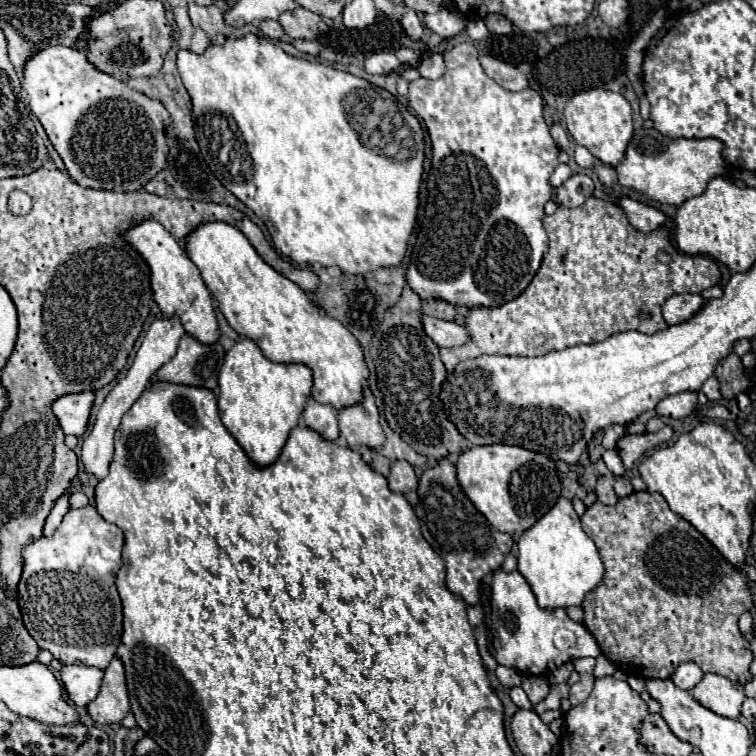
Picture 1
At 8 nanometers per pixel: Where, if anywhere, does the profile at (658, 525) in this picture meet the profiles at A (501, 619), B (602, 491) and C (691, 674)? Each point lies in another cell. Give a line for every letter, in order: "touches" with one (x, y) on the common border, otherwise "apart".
A: touches (593, 636)
B: touches (607, 504)
C: touches (688, 661)

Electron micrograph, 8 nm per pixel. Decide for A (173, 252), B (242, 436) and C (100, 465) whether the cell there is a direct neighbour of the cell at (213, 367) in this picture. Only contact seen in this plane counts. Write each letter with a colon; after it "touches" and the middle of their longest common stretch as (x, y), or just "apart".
A: touches (199, 341)
B: touches (219, 370)
C: touches (169, 360)

